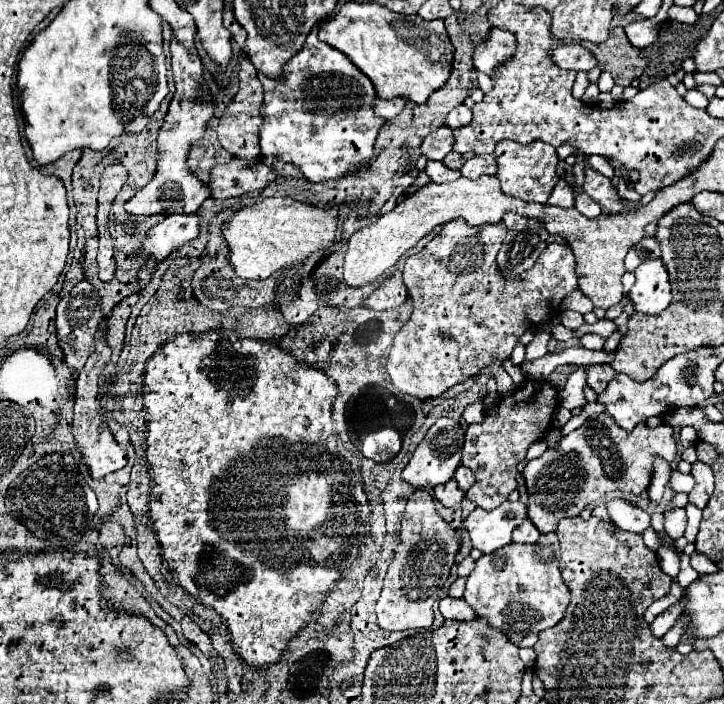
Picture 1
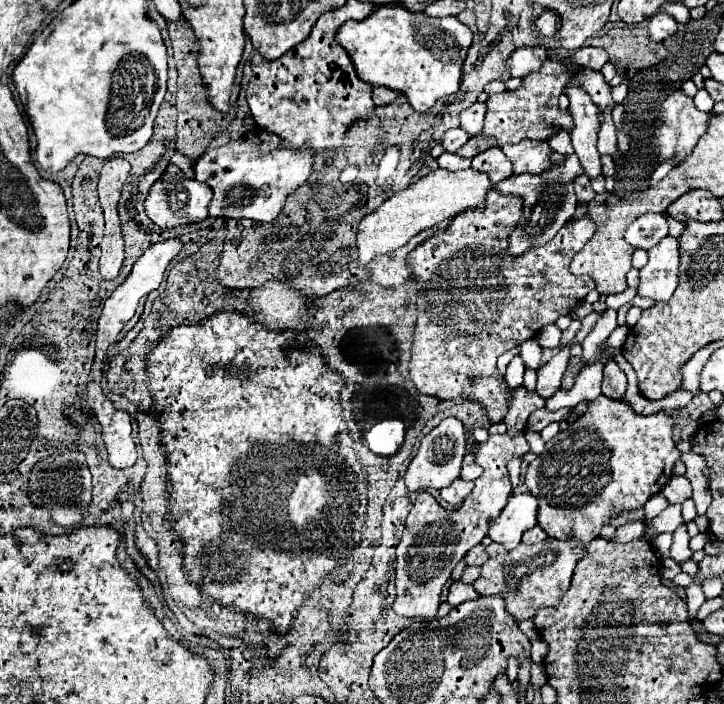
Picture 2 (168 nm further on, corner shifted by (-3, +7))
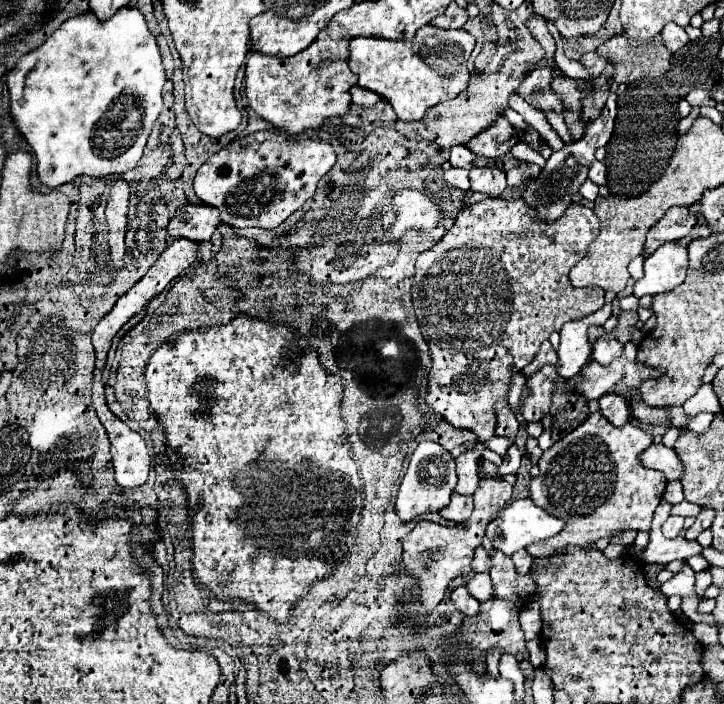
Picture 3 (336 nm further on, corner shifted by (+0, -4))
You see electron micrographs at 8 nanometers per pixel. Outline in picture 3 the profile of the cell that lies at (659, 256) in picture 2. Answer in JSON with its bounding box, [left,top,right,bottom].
[634,242,688,296]

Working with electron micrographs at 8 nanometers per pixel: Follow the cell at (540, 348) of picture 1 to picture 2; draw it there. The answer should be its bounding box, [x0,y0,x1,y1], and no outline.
[519,339,541,369]

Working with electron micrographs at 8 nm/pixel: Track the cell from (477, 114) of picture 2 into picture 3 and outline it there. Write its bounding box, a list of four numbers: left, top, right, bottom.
[466,116,518,158]

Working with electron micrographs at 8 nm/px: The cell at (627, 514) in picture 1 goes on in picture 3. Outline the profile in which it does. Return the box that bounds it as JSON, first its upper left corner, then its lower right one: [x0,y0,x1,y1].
[662,516,684,538]

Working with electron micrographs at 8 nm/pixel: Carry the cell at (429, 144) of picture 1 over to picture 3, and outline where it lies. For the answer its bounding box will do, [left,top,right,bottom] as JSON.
[450,146,474,168]

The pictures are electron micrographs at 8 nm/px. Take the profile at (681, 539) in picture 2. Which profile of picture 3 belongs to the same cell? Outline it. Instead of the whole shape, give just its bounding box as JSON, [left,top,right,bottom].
[660,562,696,596]

